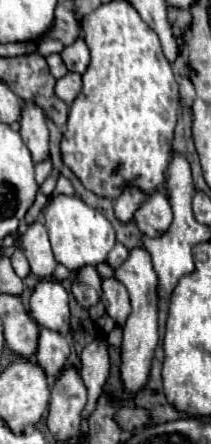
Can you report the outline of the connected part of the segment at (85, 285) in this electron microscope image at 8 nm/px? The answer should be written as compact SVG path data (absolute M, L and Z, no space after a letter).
M85 266L77 272L77 278L73 280L71 288L77 304L81 308L91 308L101 300L101 280L93 266Z

